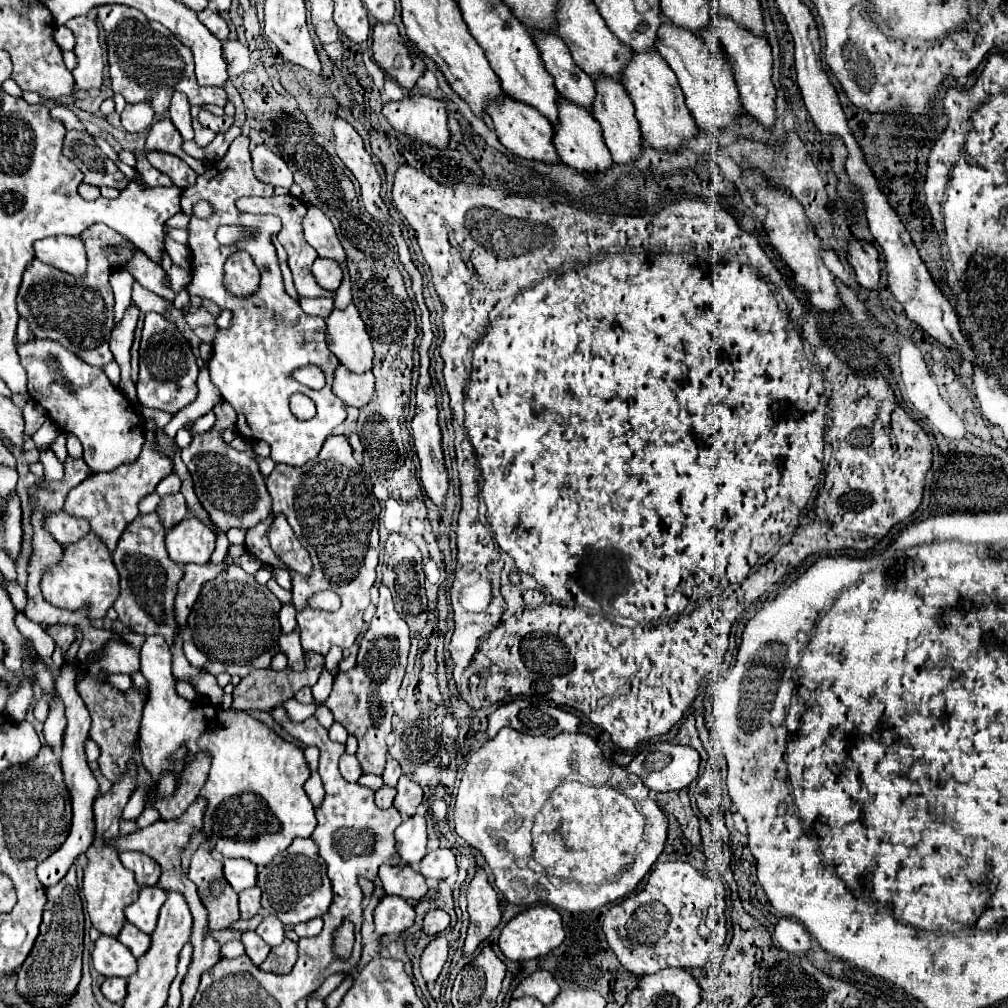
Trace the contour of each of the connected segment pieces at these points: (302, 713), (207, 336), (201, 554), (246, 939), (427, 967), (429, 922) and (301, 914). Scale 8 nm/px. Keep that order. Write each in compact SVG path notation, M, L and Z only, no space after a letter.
M290 698L290 700L286 700L286 702L284 702L284 710L286 710L286 714L288 714L292 720L300 722L300 720L310 718L310 716L314 714L316 706L314 706L314 704L304 706L304 704L298 704L294 698Z
M198 326L196 330L194 330L194 334L202 340L202 342L212 342L214 340L214 336L216 336L216 332L218 332L218 326Z
M186 518L166 534L170 560L176 564L206 564L214 552L216 536L212 528L196 518Z
M244 932L240 940L242 940L244 948L246 948L246 956L248 956L256 966L260 966L260 964L266 960L266 956L268 956L270 946L264 944L264 940L262 940L256 932Z
M444 934L436 936L422 952L422 958L420 958L420 968L422 968L422 976L424 980L432 986L436 982L436 978L440 976L442 972L442 966L448 958L448 940Z
M432 908L426 918L424 918L424 926L422 930L428 934L428 936L436 936L440 932L444 932L450 924L450 916L444 912L444 910L438 910L438 908Z
M296 838L284 852L280 852L268 866L258 872L258 886L262 888L262 908L280 918L282 924L300 924L320 918L332 902L332 886L326 876L326 862L318 854L312 838Z

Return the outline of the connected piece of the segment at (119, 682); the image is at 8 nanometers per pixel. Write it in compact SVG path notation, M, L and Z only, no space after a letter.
M106 674L106 680L112 684L112 686L116 686L118 690L128 690L128 688L132 688L132 682L130 682L130 676L128 674Z

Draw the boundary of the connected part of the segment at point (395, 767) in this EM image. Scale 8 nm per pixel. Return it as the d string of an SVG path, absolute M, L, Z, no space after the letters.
M388 758L388 762L386 762L386 768L384 768L384 774L382 774L382 780L384 780L384 784L394 788L400 776L402 776L402 772L400 772L400 764L398 764L394 758Z

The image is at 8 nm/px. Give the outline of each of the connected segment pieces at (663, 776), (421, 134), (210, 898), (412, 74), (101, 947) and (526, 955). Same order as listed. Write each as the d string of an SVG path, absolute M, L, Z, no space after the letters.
M650 742L628 764L628 772L636 774L654 792L672 792L688 788L698 778L698 766L700 766L700 754L694 748L670 742Z
M412 94L398 102L386 102L382 106L382 114L388 118L394 130L406 136L412 136L440 150L448 146L448 112L442 100Z
M204 842L192 856L188 878L198 886L200 900L208 910L210 930L226 930L240 918L238 894L228 886L222 874L222 862L212 858L208 842Z
M376 22L372 28L374 60L406 90L412 90L424 72L424 62L398 34L394 22Z
M100 936L92 952L94 968L104 976L132 976L136 972L136 958L114 936Z
M530 906L528 910L520 912L516 918L512 918L504 928L502 934L498 938L498 946L502 950L502 954L508 960L530 960L530 958L538 958L548 954L550 950L558 948L564 942L564 926L562 926L562 918L560 914L550 908L550 906Z

